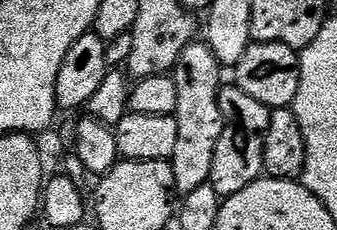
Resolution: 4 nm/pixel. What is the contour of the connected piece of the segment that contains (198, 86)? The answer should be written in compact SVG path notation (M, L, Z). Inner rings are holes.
M194 42L185 47L175 69L179 90L175 113L179 126L179 142L175 142L175 154L171 163L178 185L185 190L195 189L208 181L211 162L215 162L217 143L225 129L225 119L217 101L223 87L222 68L223 65L215 58L208 44Z

